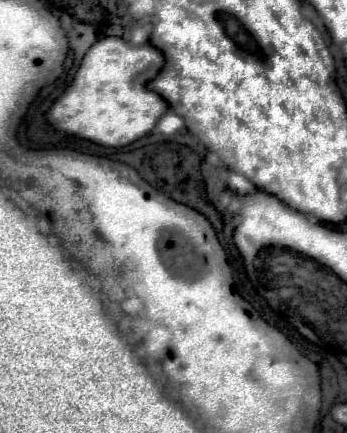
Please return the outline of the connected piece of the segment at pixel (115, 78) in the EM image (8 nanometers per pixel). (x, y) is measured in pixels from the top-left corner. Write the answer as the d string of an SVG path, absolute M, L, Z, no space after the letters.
M101 38L87 50L71 84L45 112L45 124L51 130L85 138L101 146L127 146L151 132L169 108L157 92L145 88L145 82L151 80L161 66L163 54L151 44L129 46L121 38Z

